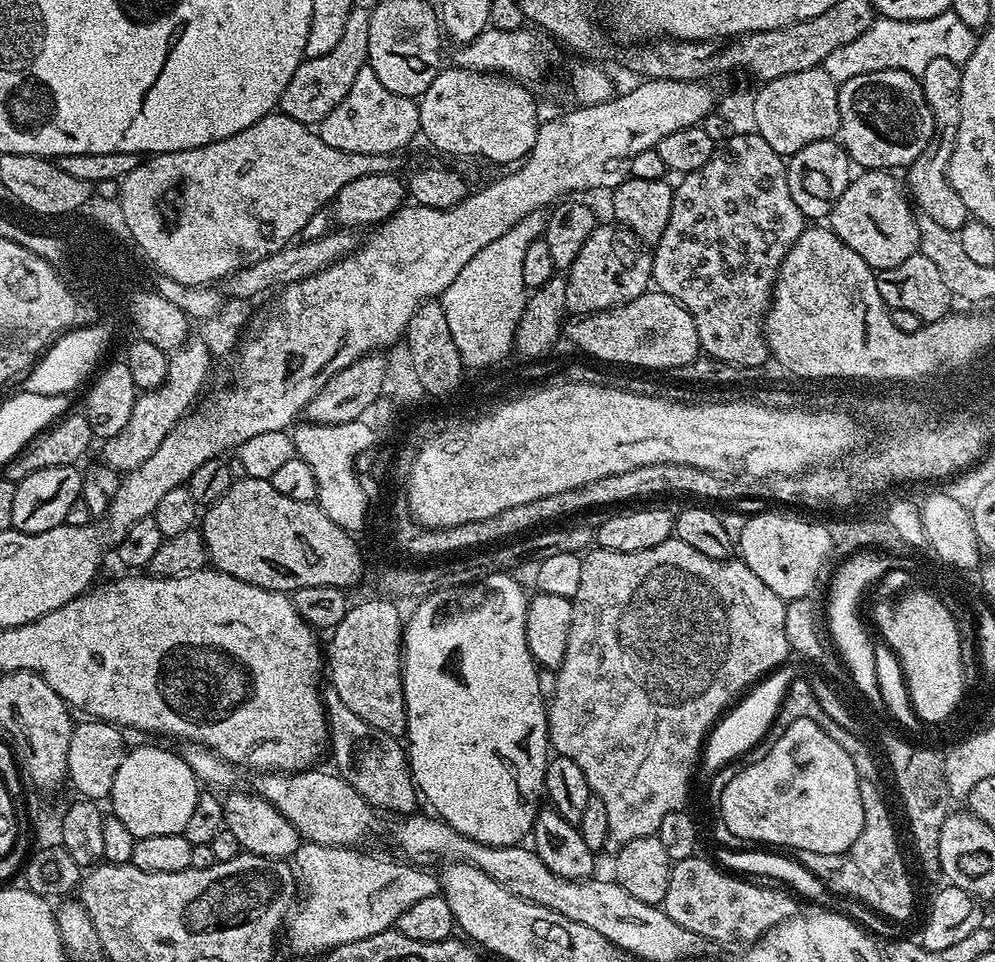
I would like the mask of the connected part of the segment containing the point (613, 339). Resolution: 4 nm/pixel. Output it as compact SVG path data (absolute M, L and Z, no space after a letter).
M659 290L643 292L638 298L620 304L617 308L590 312L573 321L572 325L567 325L566 336L586 355L596 360L605 360L608 364L673 370L694 362L701 355L694 318L690 318L688 311L677 300Z

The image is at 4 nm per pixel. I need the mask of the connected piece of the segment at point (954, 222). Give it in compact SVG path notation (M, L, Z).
M934 58L926 66L926 70L920 73L918 79L922 86L922 94L926 94L926 102L934 114L934 126L936 132L932 135L932 141L914 158L914 162L908 165L906 175L906 192L911 203L926 218L934 218L938 226L946 226L946 230L959 233L960 228L970 219L966 210L966 202L958 198L954 192L954 186L948 181L948 159L954 150L954 142L958 134L958 118L960 117L960 91L962 90L962 78L960 77L961 65L950 62L950 58Z

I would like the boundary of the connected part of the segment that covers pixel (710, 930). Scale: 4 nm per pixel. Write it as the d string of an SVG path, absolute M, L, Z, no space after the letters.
M693 854L673 863L662 907L678 926L694 930L694 934L706 942L747 946L761 940L774 926L792 919L798 912L795 895L776 886L763 886L763 883L741 878L717 866L711 859L703 860L700 854Z

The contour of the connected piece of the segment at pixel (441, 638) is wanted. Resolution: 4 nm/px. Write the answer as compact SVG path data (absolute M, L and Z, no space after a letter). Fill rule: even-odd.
M507 572L490 574L484 580L492 584L492 592L488 592L488 600L484 600L484 608L476 608L476 612L464 612L464 616L456 616L456 620L444 620L444 624L436 624L432 620L432 599L428 596L421 599L412 617L407 617L404 626L404 701L408 711L408 730L406 733L406 755L408 765L412 767L412 778L417 789L428 799L428 804L439 819L445 820L458 834L466 834L466 838L474 838L486 846L510 846L520 844L531 833L532 823L542 807L544 796L544 775L550 759L548 742L548 709L546 701L539 693L539 674L541 669L536 659L530 654L526 642L526 610L529 597L520 596L520 584L515 575Z

